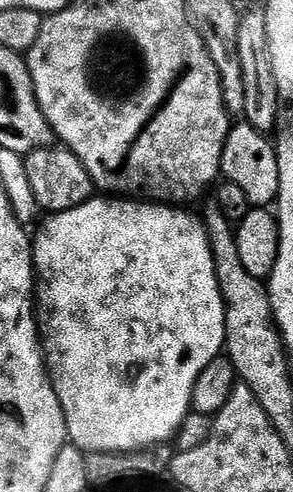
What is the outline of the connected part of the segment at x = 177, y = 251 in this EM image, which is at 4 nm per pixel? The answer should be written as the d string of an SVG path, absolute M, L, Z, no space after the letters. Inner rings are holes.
M99 196L91 197L87 202L81 204L80 207L70 208L69 211L58 211L49 213L46 220L40 226L40 231L34 234L32 244L32 260L34 263L35 273L38 275L38 306L44 314L42 318L42 349L46 355L46 366L50 371L52 385L56 387L56 395L62 404L62 412L66 416L66 424L68 425L68 437L71 445L79 446L85 452L95 452L97 454L123 454L125 452L144 452L147 446L156 446L159 442L170 443L177 437L183 420L192 410L192 393L194 392L194 380L198 380L198 376L202 372L202 368L206 368L206 364L210 364L210 360L221 357L222 351L225 349L224 337L226 336L226 320L224 319L224 297L220 291L218 284L218 276L216 275L216 265L214 264L214 256L212 255L212 246L208 242L208 231L205 223L200 222L192 214L187 214L187 209L177 208L172 204L157 204L151 200L125 200L120 196Z

